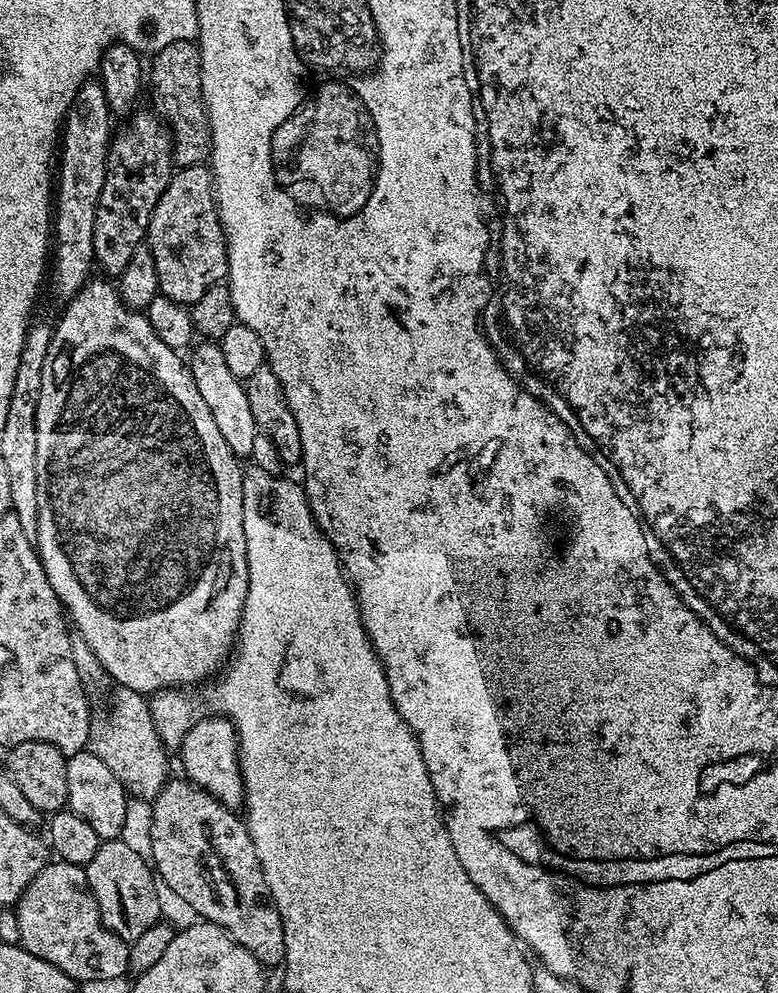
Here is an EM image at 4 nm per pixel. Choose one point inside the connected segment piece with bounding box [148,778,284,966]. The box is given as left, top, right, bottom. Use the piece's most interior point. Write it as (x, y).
(220, 877)

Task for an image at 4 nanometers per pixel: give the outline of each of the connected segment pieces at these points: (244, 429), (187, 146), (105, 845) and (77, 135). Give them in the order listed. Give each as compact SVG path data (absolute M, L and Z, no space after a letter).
M200 342L200 345L198 344L191 349L192 360L190 356L194 386L198 386L198 394L202 394L206 406L210 406L210 414L214 414L214 422L218 425L226 446L230 446L230 450L237 458L251 457L258 429L254 422L254 413L250 410L250 398L246 398L245 381L234 378L234 374L230 374L219 343Z
M191 40L170 42L152 60L152 100L172 134L172 163L177 169L204 164L212 155L212 131L208 107L202 98L200 50Z
M117 838L101 843L98 854L83 865L88 879L88 889L98 902L98 910L102 914L102 922L118 938L131 942L142 938L150 926L161 923L160 896L156 893L158 880L150 867L149 861L140 857L136 848L127 844L127 839Z
M89 82L82 85L78 90L78 94L74 98L74 102L71 107L68 108L68 114L64 118L62 125L62 139L58 144L58 185L54 190L54 257L50 262L50 284L56 287L56 292L61 296L64 302L72 299L73 296L79 293L80 289L88 283L90 279L90 273L88 271L94 268L94 261L96 255L94 254L94 222L96 221L96 215L98 214L98 202L100 201L100 191L102 186L106 182L106 162L108 161L108 146L114 135L114 116L108 109L106 94L104 93L103 86L100 82Z

